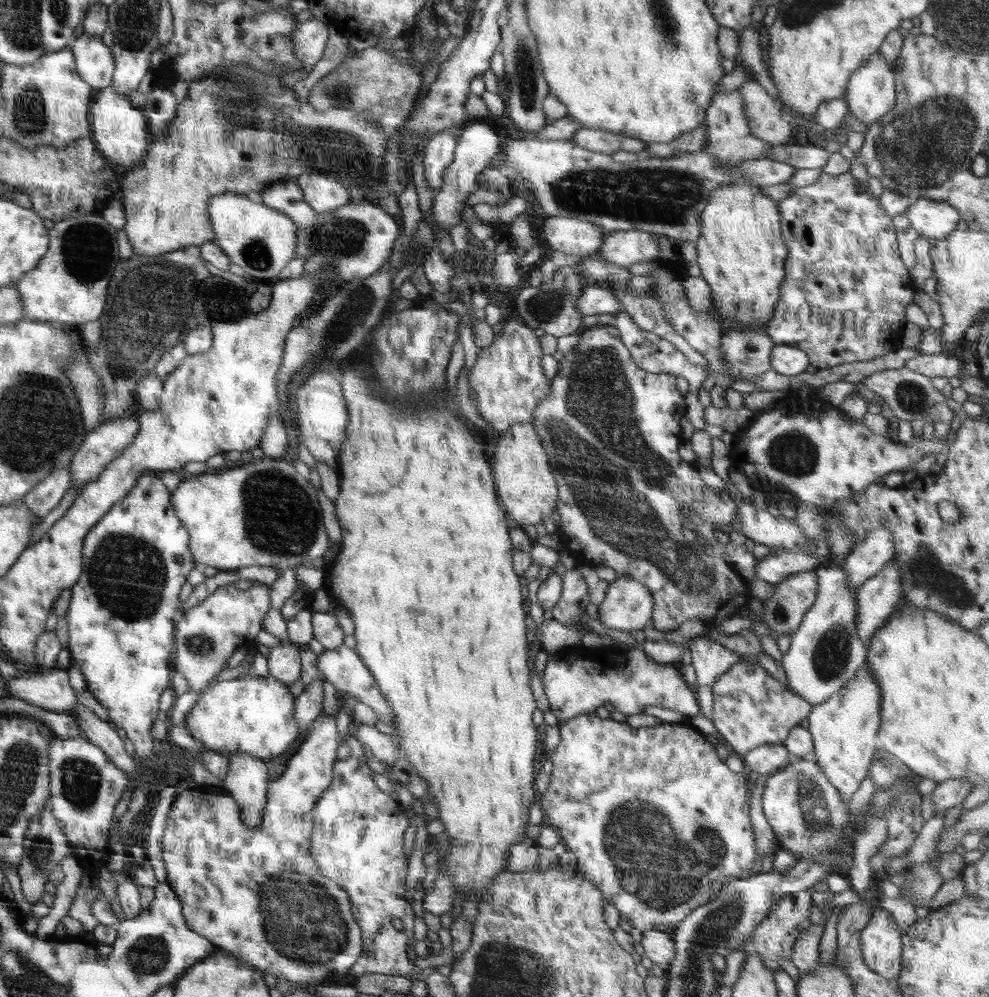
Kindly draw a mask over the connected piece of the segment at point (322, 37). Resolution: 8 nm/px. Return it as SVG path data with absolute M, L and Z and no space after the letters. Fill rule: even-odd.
M313 19L296 25L297 28L291 32L291 41L293 42L295 57L303 62L304 67L312 68L312 66L321 59L324 48L326 48L326 42L328 40L328 24Z

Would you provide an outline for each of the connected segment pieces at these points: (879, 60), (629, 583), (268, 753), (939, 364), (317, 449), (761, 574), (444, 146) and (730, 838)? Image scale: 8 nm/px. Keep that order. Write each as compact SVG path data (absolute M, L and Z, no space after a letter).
M878 52L850 77L844 100L864 127L880 120L895 105L895 71Z
M617 577L610 583L598 618L604 626L628 631L650 625L654 599L650 588L632 577Z
M247 674L233 680L212 682L201 692L184 722L190 734L206 749L226 754L246 753L268 760L273 755L282 754L299 734L295 698L291 696L289 685L270 674Z
M946 352L930 355L919 354L916 358L907 360L904 366L924 376L929 376L931 379L933 377L949 379L952 376L961 376L960 361L960 358L949 356Z
M314 369L314 372L308 375L296 392L296 406L298 406L296 424L302 433L301 442L304 443L316 462L328 464L338 474L340 468L338 458L340 458L342 443L346 442L349 418L338 379L325 369Z
M776 551L757 562L756 575L760 580L776 585L790 575L810 572L818 568L818 560L808 554L794 554L790 551Z
M448 129L432 135L425 146L423 158L424 176L432 192L439 190L443 183L446 167L453 161L458 132Z
M595 713L581 714L558 724L561 742L556 745L549 760L553 771L548 791L538 796L548 824L555 827L568 850L577 856L578 870L602 891L604 901L614 906L622 915L631 918L630 924L639 931L656 930L670 935L696 908L712 902L723 886L730 881L748 877L757 869L757 846L749 817L749 796L746 787L749 770L736 773L723 763L706 736L690 726L687 721L662 722L656 726L631 727L628 723L602 719Z

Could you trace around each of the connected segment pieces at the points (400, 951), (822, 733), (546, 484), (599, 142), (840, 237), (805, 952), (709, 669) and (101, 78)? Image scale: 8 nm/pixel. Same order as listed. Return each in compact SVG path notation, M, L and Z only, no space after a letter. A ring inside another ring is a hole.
M353 755L346 759L338 759L333 764L333 779L330 786L323 791L312 809L312 856L320 872L337 882L348 893L352 918L362 930L363 952L350 969L351 979L369 973L407 976L415 966L406 953L407 944L413 942L415 917L414 905L409 904L404 895L408 862L402 848L404 848L404 832L409 826L405 809L374 783L373 772L368 763ZM395 918L403 922L404 930L394 928Z
M865 664L855 672L852 681L848 681L828 700L814 706L807 716L808 730L813 738L811 757L827 776L830 784L839 792L840 800L846 805L867 778L873 753L879 745L877 734L882 720L880 703L878 683Z
M514 423L498 439L492 472L499 503L512 520L531 531L535 524L540 524L552 515L558 502L558 488L550 472L548 454L544 452L532 423Z
M582 127L576 131L576 134L570 140L586 150L607 155L618 151L636 152L639 154L648 145L643 140L630 138L623 134Z
M820 173L815 183L805 187L796 187L790 196L778 202L780 213L781 237L788 249L788 256L785 260L784 282L780 285L780 300L773 310L771 321L766 326L767 335L775 345L790 345L803 350L809 358L809 364L821 369L829 369L838 365L866 362L885 354L897 351L903 346L903 332L907 318L906 307L913 303L917 286L911 277L911 272L906 269L898 252L896 230L892 223L891 216L885 211L880 201L867 189L861 192L858 190L858 181L848 173L838 176Z
M810 924L810 929L794 944L791 962L798 968L800 975L810 973L819 966L818 949L824 931L824 926L818 927Z
M707 633L690 639L689 649L698 686L712 687L721 674L740 661L738 654L710 639Z
M83 33L72 41L70 49L75 55L79 76L87 84L97 90L111 87L115 60L102 38Z

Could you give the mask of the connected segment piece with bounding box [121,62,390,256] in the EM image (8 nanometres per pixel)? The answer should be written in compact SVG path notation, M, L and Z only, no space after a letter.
M239 62L237 66L231 68L230 75L226 75L223 70L221 72L211 72L210 75L206 75L206 77L190 83L187 99L179 101L176 116L172 122L169 122L167 136L154 138L148 156L139 165L132 168L134 174L128 172L124 178L121 196L123 200L123 211L125 212L124 231L128 237L130 246L132 246L132 252L137 256L160 256L161 254L166 254L172 250L180 250L187 246L200 248L207 240L214 240L214 229L210 225L210 218L207 211L208 203L213 196L227 192L256 197L269 184L282 181L297 181L297 178L301 174L327 176L336 180L338 183L342 183L349 189L356 186L373 186L383 176L383 154L387 154L389 135L380 125L367 121L364 115L353 113L347 108L331 108L322 112L316 110L307 102L297 101L294 91L292 89L285 89L282 86L281 78L262 75L261 72L252 70L247 62Z

